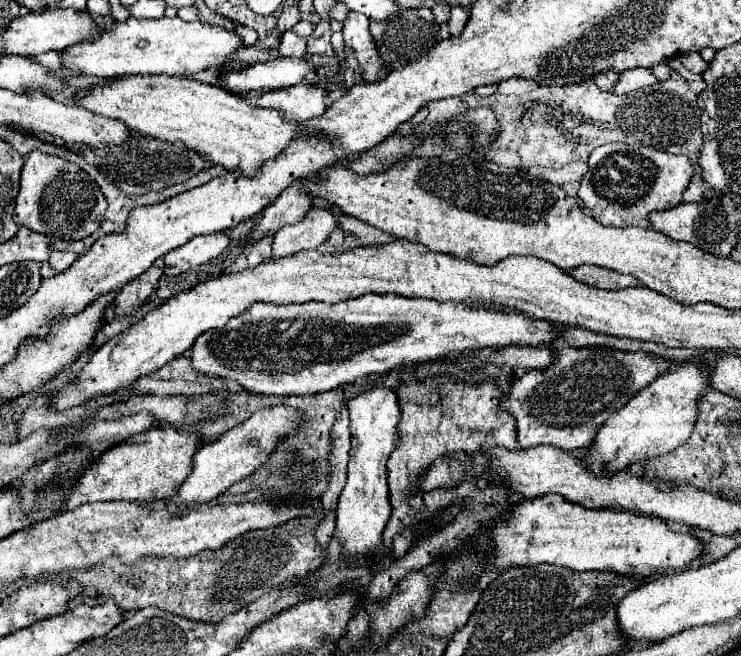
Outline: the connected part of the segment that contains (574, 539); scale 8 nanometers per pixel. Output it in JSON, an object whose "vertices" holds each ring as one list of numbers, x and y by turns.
{"vertices":[[559,494,525,498,517,504,507,522,499,522,493,534,499,572,511,566,555,564,569,570,617,572,629,578,649,578,667,570,687,568,705,554,703,542,685,528,671,528,655,516,641,516,613,510,587,510,567,502]]}

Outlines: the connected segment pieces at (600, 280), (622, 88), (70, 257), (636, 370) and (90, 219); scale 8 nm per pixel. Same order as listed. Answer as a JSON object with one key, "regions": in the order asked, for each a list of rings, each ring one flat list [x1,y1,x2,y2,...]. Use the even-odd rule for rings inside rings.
{"regions":[[[581,266,575,270,569,270,569,274,583,284,603,288,603,290,623,290,623,288,639,286,637,278,633,278,629,274,615,272,615,270,599,268,599,266]],[[633,68,633,70,627,70,619,76,619,82,613,88,613,92,615,94,627,94,627,92,651,86,655,82,657,82,657,78,649,68]],[[53,250,51,252,51,258,49,258,49,264,53,270,57,272,63,272,67,270,75,260,79,258,77,252,67,252,67,250]],[[561,348,557,350,557,358,555,364,551,364,551,368,543,372,533,370,517,378,501,406,515,418,517,442,521,444,521,448,533,448,541,444,553,444,563,450,587,448,593,444,599,426,615,410,619,410,619,406,627,404,651,380,655,380,659,374,667,370,669,364,665,360,645,352,621,352,613,348]],[[33,150,27,156,21,170,21,188,13,214,17,224,61,240,83,240,99,230,105,208,107,200,101,188,77,164,41,150]]]}

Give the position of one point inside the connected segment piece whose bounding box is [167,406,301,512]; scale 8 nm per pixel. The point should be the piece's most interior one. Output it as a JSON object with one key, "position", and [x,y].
{"position":[216,465]}

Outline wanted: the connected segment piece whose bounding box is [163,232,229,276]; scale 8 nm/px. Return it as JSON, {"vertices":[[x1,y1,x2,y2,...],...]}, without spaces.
{"vertices":[[225,232,195,236,187,244,171,250,171,254,165,254,165,276,177,276,181,272,195,270,201,264,215,260,219,254,225,252,227,246,229,238]]}

